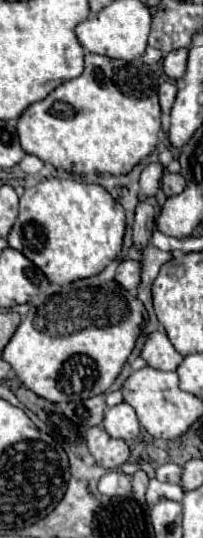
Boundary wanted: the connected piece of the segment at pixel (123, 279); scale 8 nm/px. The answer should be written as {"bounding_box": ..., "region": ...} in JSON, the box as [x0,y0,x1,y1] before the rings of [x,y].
{"bounding_box":[116,259,142,289],"region":[[[124,259],[120,265],[118,265],[118,271],[116,271],[116,281],[124,287],[124,289],[136,289],[138,283],[140,283],[140,273],[142,273],[142,263],[140,261],[132,261],[132,259]]]}

